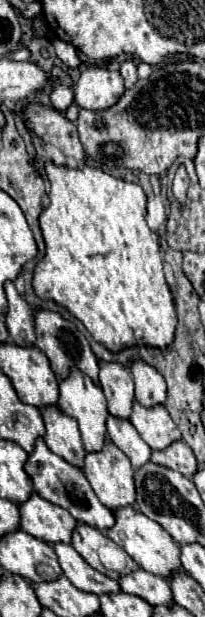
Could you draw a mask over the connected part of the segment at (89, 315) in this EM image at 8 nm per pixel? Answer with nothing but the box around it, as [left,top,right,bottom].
[35,162,177,354]

